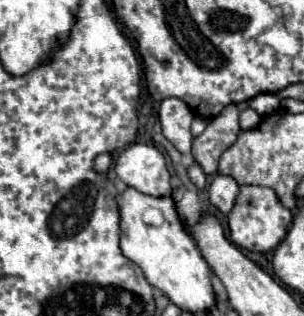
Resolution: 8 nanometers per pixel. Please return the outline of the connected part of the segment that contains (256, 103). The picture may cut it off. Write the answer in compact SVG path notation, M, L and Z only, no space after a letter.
M259 94L255 98L251 98L249 104L259 116L267 116L271 112L275 112L281 106L281 98L277 94Z

